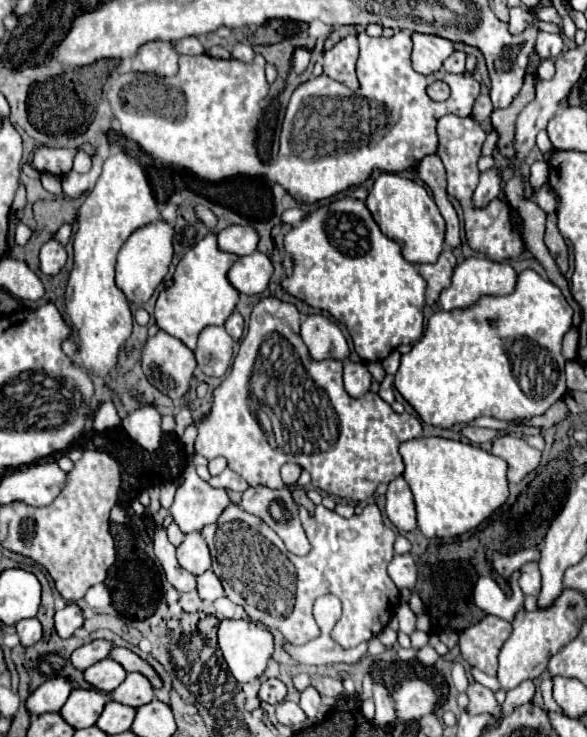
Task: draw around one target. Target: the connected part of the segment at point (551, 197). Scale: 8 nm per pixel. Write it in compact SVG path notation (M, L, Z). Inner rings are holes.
M544 184L544 186L540 188L538 196L536 196L536 202L538 202L538 206L540 206L542 210L554 212L556 206L558 206L558 196L556 196L556 192L550 188L550 184Z

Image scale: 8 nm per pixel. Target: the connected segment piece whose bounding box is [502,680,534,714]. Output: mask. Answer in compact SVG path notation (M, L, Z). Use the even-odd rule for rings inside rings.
M524 680L520 686L508 690L506 700L504 700L504 704L502 704L502 712L508 714L508 712L512 712L516 706L526 704L526 702L530 702L532 698L534 698L534 682L532 682L532 680Z

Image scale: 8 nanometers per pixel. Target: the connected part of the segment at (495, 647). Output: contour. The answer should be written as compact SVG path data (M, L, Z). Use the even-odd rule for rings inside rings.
M484 616L480 622L468 626L460 632L460 652L468 664L474 664L476 668L484 670L488 676L496 676L498 672L498 654L504 646L504 642L512 634L512 624L498 618L498 616Z

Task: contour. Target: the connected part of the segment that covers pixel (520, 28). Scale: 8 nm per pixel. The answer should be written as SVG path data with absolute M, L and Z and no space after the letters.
M510 8L510 20L508 20L510 32L512 34L520 34L530 26L536 26L540 32L560 32L560 26L556 24L546 24L540 18L536 18L534 14L530 14L524 8Z

